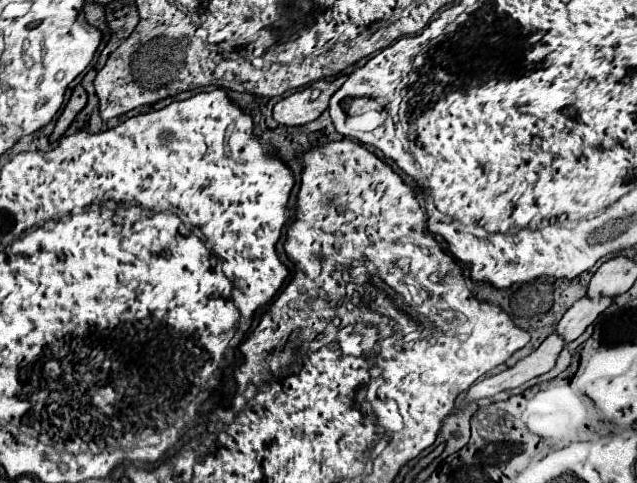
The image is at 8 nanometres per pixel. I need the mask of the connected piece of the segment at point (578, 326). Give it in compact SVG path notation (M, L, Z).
M582 297L580 301L576 301L566 313L564 317L556 323L554 333L560 335L564 339L564 343L572 343L574 339L578 339L586 327L612 303L612 299L600 299L600 301L592 301L588 297Z

